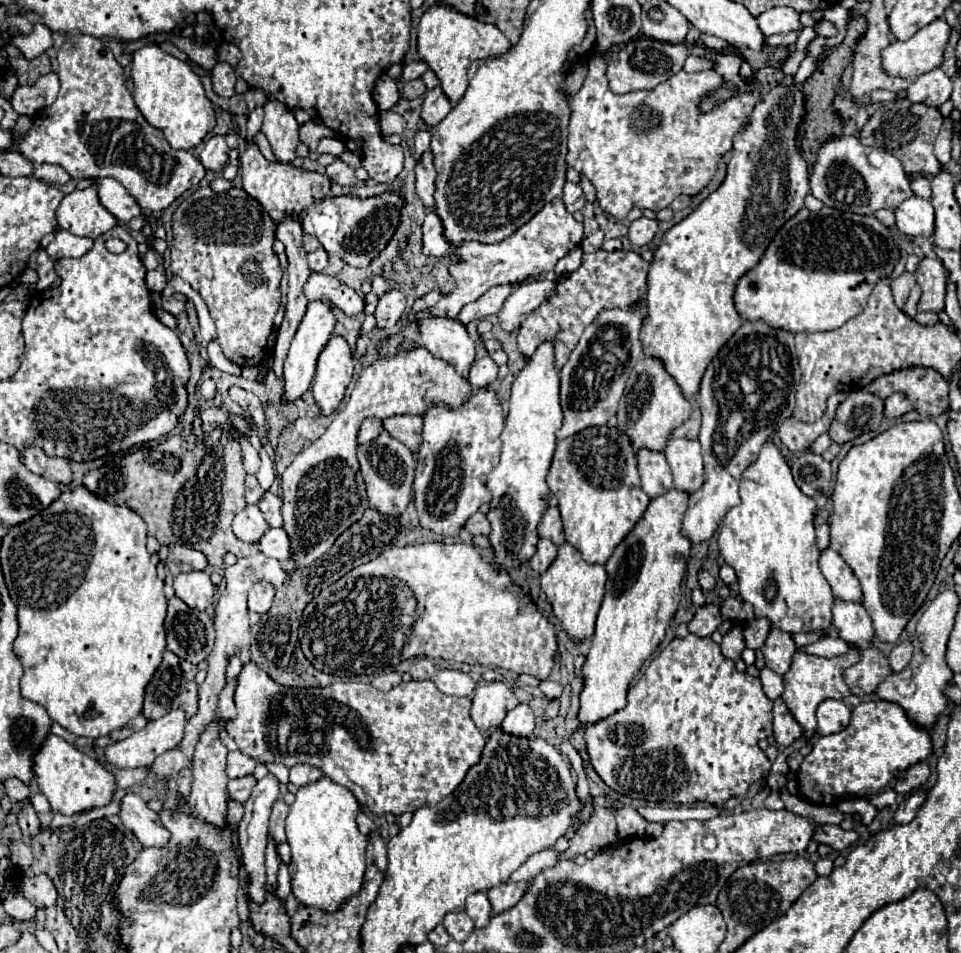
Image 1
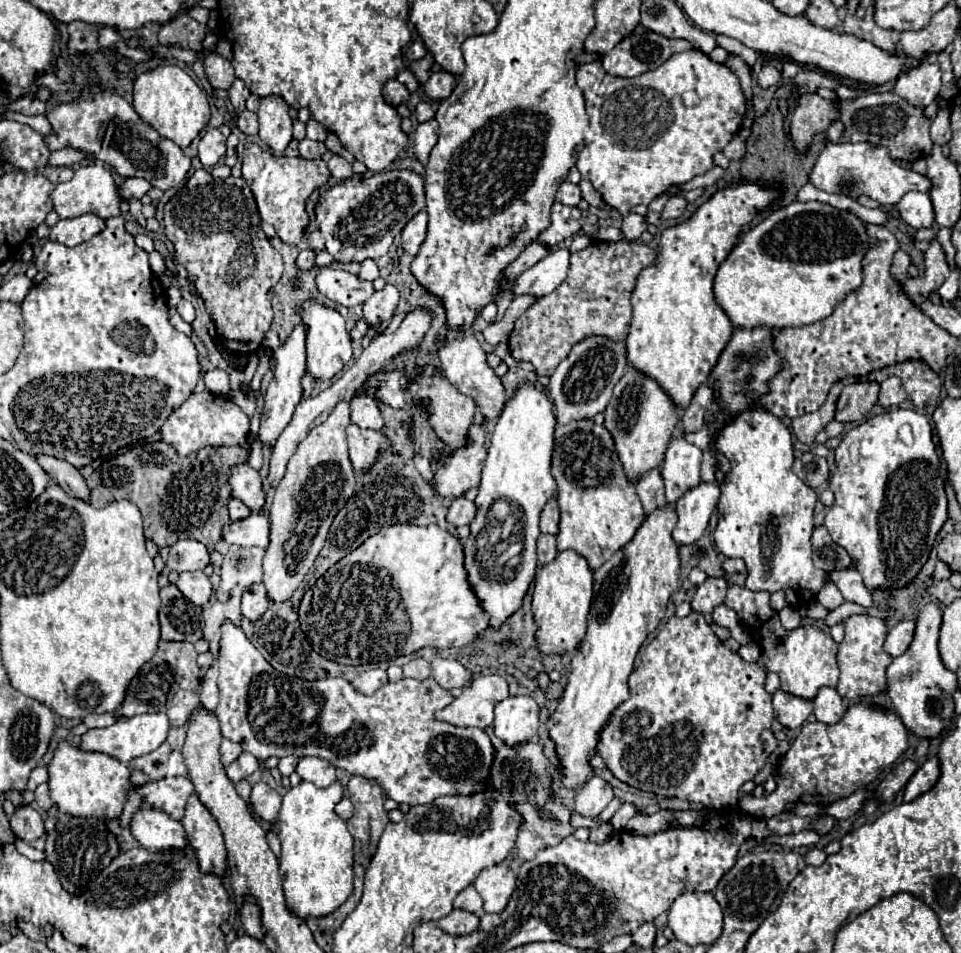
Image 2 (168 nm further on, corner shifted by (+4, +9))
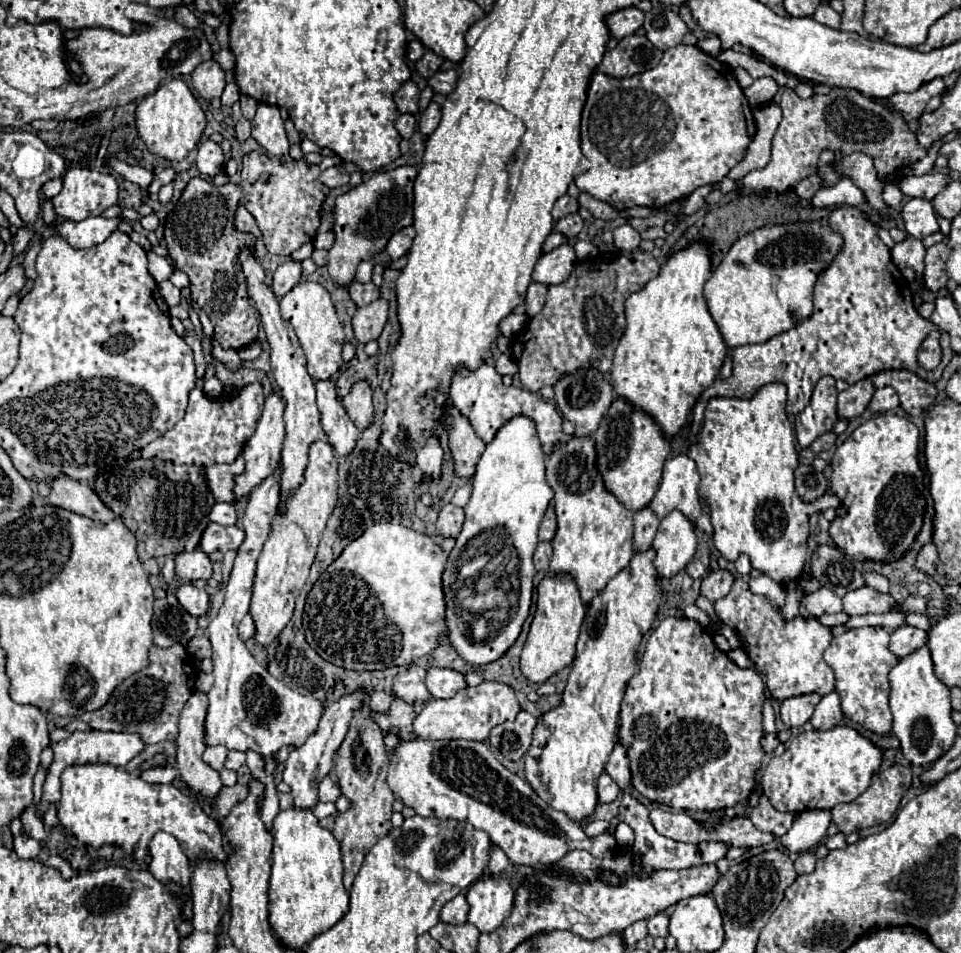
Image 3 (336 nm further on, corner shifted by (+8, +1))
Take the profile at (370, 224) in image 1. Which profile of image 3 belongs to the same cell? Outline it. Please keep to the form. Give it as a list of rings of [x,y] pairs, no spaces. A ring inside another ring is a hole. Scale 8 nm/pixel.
[[[398,167],[392,171],[380,171],[374,173],[368,181],[352,187],[350,191],[338,195],[338,199],[334,201],[334,225],[332,225],[332,233],[334,233],[334,243],[328,251],[328,273],[330,277],[338,283],[338,285],[350,285],[356,273],[356,267],[360,261],[372,261],[374,255],[382,253],[386,243],[390,241],[390,237],[398,231],[412,225],[414,221],[414,181],[416,181],[418,169],[416,167]]]

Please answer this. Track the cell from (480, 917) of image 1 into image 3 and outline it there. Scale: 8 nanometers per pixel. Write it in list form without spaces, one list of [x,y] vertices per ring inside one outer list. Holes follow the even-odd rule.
[[[460,893],[456,895],[452,901],[448,901],[440,913],[440,919],[444,923],[466,923],[468,919],[468,911],[470,911],[470,905],[466,901],[466,895]]]

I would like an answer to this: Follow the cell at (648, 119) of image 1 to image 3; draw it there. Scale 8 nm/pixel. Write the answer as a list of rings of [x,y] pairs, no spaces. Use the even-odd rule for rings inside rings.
[[[694,45],[672,47],[654,69],[624,79],[608,77],[596,67],[582,111],[582,153],[590,161],[590,167],[574,183],[580,191],[606,201],[618,211],[636,205],[660,209],[688,197],[702,185],[712,185],[726,177],[744,157],[754,133],[756,123],[732,67]]]

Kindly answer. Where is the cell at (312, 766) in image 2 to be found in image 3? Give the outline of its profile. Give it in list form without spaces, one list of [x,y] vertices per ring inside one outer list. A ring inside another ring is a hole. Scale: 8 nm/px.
[[[326,775],[320,783],[318,783],[318,799],[320,801],[336,801],[340,795],[340,787]]]

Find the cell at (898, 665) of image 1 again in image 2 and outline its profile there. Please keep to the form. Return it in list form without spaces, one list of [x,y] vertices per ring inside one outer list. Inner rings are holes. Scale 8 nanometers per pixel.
[[[900,621],[898,625],[894,625],[886,637],[886,643],[884,643],[884,651],[892,657],[898,657],[902,655],[908,645],[912,643],[914,639],[914,627],[916,627],[916,621]]]

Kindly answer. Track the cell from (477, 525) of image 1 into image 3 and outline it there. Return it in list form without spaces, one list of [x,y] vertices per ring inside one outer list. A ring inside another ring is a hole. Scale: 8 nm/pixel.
[[[444,505],[438,521],[436,521],[436,533],[442,537],[458,537],[464,525],[464,509],[456,505]]]

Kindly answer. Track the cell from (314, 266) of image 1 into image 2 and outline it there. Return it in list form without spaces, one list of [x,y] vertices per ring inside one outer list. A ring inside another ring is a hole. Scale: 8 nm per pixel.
[[[308,249],[308,251],[300,251],[298,257],[296,257],[296,267],[300,271],[308,271],[314,267],[314,251]]]

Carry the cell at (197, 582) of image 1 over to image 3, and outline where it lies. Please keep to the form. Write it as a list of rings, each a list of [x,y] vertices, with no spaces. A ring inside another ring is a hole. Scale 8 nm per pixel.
[[[184,583],[178,587],[176,597],[180,605],[194,617],[200,617],[208,611],[208,593],[204,589],[194,587],[192,583]]]

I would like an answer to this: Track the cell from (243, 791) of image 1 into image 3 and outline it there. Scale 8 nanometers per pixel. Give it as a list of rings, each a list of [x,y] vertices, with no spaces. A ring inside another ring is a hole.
[[[230,751],[230,753],[228,753],[228,759],[226,759],[226,765],[224,765],[224,769],[230,769],[230,771],[238,771],[238,769],[240,769],[244,763],[246,763],[246,753]]]

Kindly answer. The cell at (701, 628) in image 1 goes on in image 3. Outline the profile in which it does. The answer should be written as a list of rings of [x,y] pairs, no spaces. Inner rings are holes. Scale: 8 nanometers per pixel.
[[[724,569],[712,571],[712,573],[708,573],[702,579],[700,595],[706,597],[706,599],[710,599],[712,603],[716,603],[716,601],[720,601],[720,599],[724,599],[728,595],[732,581],[734,581],[734,577],[730,575],[730,571],[724,571]]]

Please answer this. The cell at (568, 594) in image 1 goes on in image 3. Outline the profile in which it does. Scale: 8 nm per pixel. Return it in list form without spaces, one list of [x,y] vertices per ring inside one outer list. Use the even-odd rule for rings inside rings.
[[[568,573],[546,575],[538,583],[536,593],[536,615],[532,619],[530,633],[522,649],[520,669],[532,683],[544,683],[550,675],[568,667],[574,661],[578,633],[586,615],[586,603],[580,597],[574,577],[570,577]]]

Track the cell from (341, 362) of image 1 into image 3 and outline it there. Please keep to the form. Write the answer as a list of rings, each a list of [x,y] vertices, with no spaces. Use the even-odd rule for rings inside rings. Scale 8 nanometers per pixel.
[[[298,283],[290,293],[286,293],[280,299],[280,311],[282,311],[282,317],[288,319],[296,331],[296,337],[308,359],[310,377],[316,381],[326,381],[332,375],[336,375],[344,365],[342,361],[344,331],[328,291],[320,283]]]

